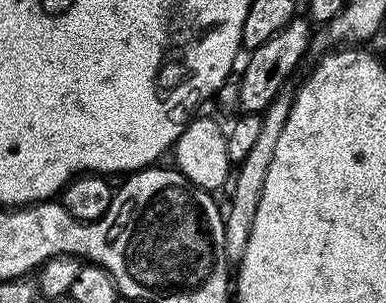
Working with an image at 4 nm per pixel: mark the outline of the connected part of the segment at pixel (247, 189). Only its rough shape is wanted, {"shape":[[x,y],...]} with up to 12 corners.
{"shape":[[282,92],[261,115],[257,143],[236,167],[223,252],[240,263],[293,107]]}

